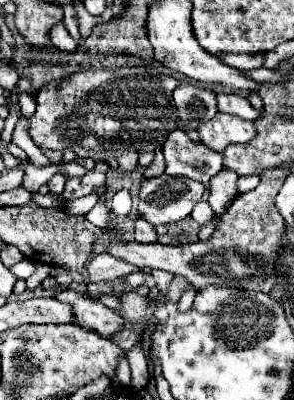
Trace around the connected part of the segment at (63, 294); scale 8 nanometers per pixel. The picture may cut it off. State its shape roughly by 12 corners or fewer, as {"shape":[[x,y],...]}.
{"shape":[[75,290],[55,300],[71,306],[73,322],[109,338],[123,318]]}

